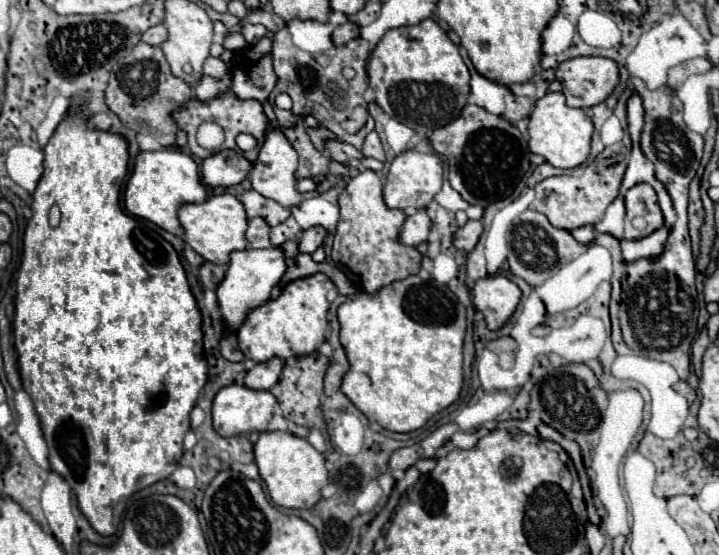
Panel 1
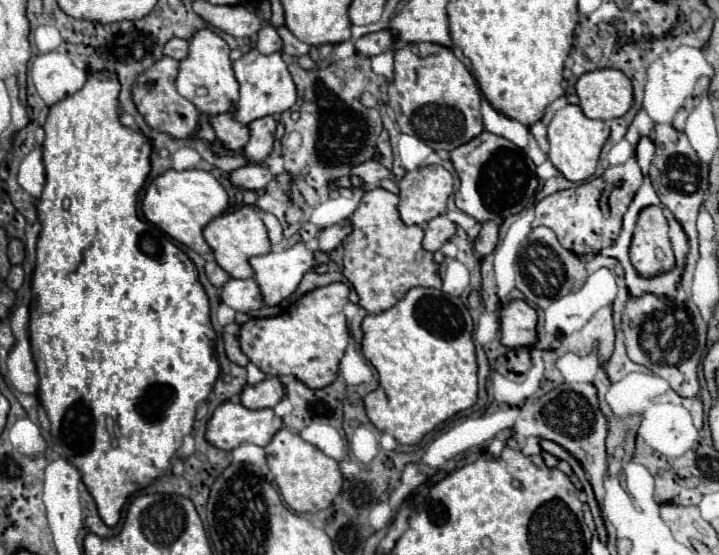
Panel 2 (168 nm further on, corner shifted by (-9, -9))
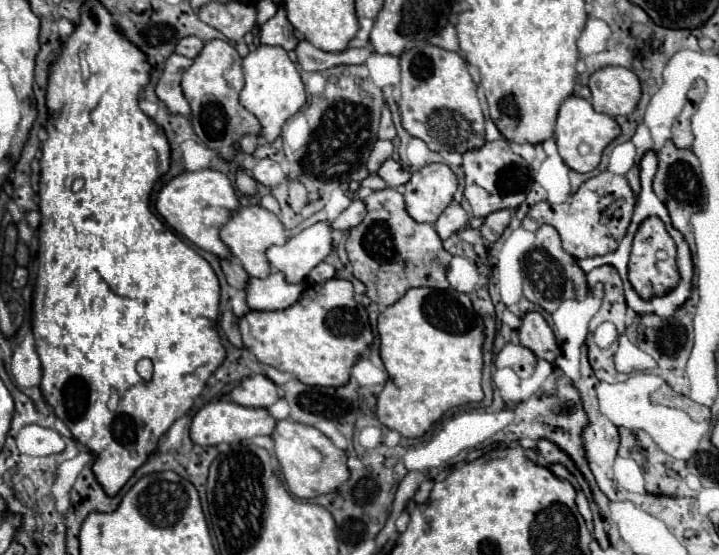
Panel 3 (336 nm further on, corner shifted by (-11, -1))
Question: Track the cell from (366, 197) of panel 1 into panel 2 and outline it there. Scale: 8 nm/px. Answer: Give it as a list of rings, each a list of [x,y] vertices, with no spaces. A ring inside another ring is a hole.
[[[373,188],[365,192],[359,208],[351,216],[353,224],[353,234],[345,238],[345,256],[343,256],[343,274],[345,278],[355,286],[359,294],[359,304],[369,312],[369,314],[379,314],[389,310],[393,304],[397,304],[407,290],[415,286],[429,286],[429,288],[441,288],[441,278],[439,278],[439,264],[433,260],[433,254],[423,248],[423,230],[419,226],[407,226],[399,218],[397,212],[399,198],[383,188]]]

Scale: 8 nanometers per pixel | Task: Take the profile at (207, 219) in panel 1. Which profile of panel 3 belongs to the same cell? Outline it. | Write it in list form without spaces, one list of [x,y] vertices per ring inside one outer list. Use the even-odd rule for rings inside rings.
[[[245,206],[239,212],[235,212],[227,220],[227,224],[223,224],[223,228],[219,230],[219,236],[221,236],[223,244],[229,248],[231,256],[247,270],[249,276],[255,276],[255,278],[265,278],[271,274],[271,266],[265,258],[265,250],[273,244],[285,242],[283,224],[279,222],[279,218],[275,214],[267,212],[263,206]]]

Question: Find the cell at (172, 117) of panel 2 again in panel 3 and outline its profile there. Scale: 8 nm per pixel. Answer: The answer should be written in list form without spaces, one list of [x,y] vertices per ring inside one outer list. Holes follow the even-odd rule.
[[[171,54],[165,60],[163,72],[161,72],[159,82],[155,86],[155,94],[167,106],[169,114],[187,116],[191,112],[191,106],[181,90],[181,74],[189,66],[191,66],[191,58],[185,58],[181,54]]]

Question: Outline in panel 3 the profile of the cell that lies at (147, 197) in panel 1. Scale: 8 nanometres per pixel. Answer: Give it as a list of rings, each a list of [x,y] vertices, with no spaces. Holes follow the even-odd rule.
[[[205,168],[199,172],[181,172],[179,176],[171,178],[161,186],[155,208],[178,235],[185,236],[195,246],[219,258],[229,256],[227,246],[219,238],[219,228],[231,218],[233,212],[239,210],[239,200],[231,180],[223,172],[213,168]]]

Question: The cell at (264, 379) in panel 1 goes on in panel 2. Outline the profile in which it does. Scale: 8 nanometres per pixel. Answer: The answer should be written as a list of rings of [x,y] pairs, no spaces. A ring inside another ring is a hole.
[[[267,378],[255,386],[245,386],[241,392],[241,404],[249,410],[273,408],[283,394],[283,384],[277,378]]]

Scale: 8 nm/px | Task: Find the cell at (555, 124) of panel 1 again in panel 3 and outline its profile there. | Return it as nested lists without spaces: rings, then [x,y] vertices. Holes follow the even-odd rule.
[[[569,96],[559,108],[559,116],[557,116],[557,124],[555,124],[555,142],[557,142],[559,156],[563,158],[563,162],[571,170],[575,170],[575,172],[591,172],[591,170],[597,168],[605,146],[613,138],[617,138],[619,132],[621,132],[621,128],[615,122],[615,118],[595,112],[591,102],[585,100],[585,98]]]

